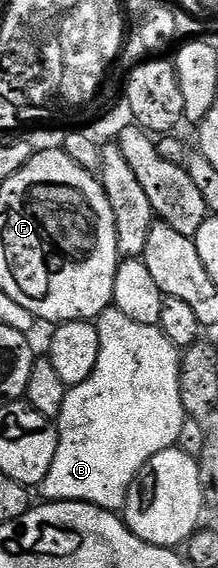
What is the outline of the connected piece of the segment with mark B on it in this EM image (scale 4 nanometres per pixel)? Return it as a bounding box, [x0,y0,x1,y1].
[41,305,188,513]

